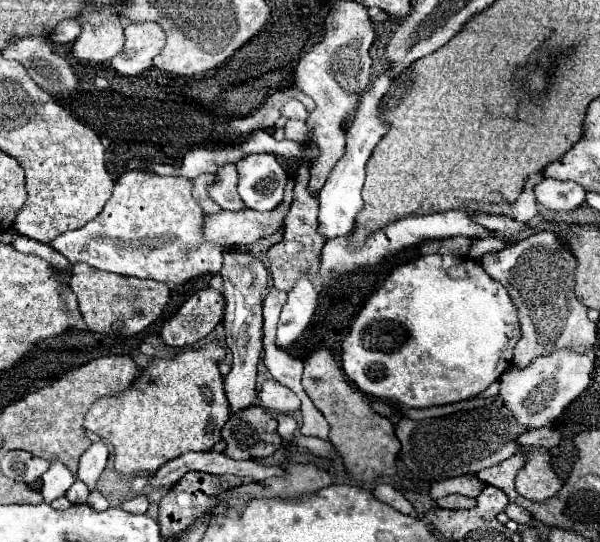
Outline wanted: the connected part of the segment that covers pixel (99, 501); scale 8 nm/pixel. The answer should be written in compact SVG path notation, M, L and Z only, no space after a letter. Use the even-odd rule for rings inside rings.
M92 490L90 496L88 496L88 506L92 506L94 510L106 510L108 508L108 500L98 490Z

